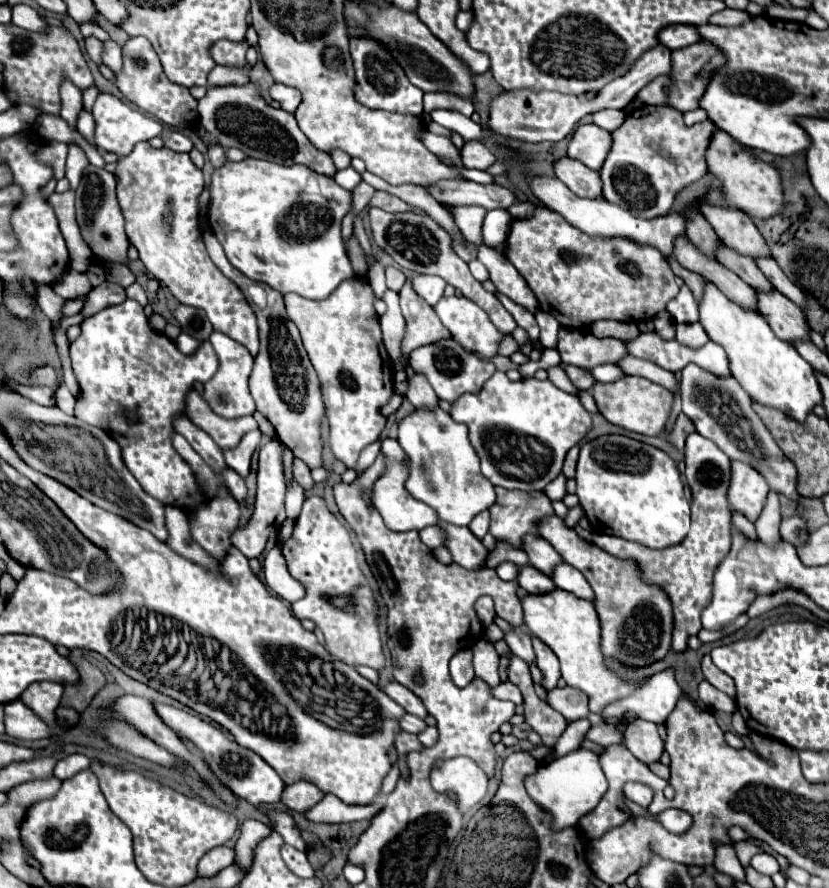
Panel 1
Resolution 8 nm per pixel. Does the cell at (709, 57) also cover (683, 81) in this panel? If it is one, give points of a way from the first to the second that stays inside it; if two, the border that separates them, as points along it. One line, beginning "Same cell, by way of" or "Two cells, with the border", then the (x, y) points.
Same cell, by way of (693, 67)

